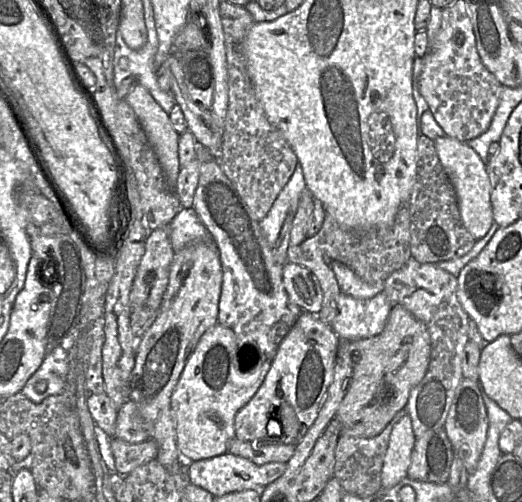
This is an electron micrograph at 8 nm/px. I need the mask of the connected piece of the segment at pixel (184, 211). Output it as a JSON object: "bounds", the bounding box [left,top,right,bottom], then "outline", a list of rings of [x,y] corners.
{"bounds":[167,207,210,253],"outline":[[[193,207],[182,208],[167,225],[167,228],[175,253],[210,236]]]}

